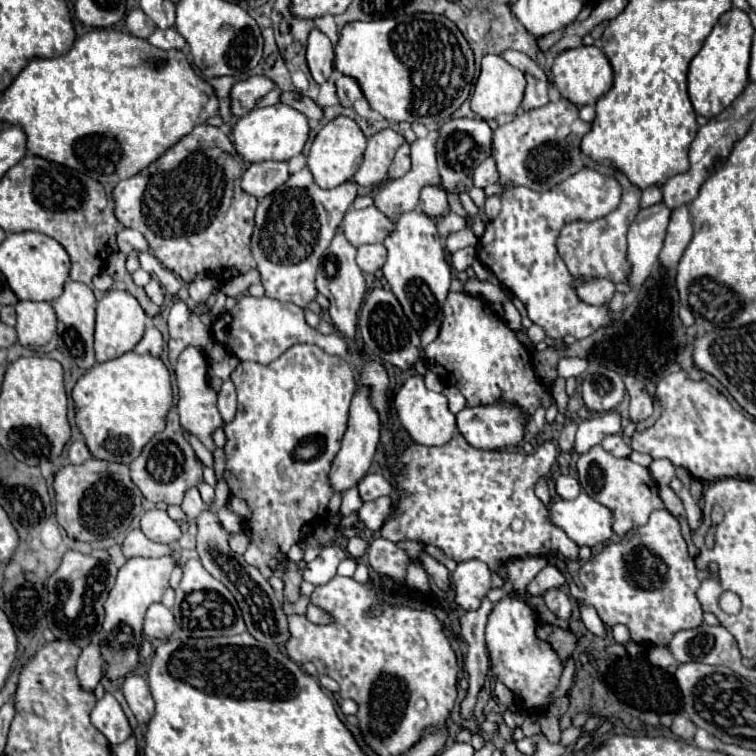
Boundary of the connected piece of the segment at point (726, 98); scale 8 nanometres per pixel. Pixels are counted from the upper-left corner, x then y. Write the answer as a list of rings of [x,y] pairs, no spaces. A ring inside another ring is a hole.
[[[737,7],[729,9],[719,17],[711,35],[705,39],[701,51],[689,63],[687,87],[691,103],[699,115],[707,119],[719,115],[725,107],[729,107],[735,101],[735,97],[741,95],[741,91],[749,83],[747,67],[749,67],[749,49],[753,33],[755,29],[751,25],[749,15]]]

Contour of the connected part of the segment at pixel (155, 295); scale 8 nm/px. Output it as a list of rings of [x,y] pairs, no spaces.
[[[151,279],[151,283],[145,287],[147,297],[155,303],[155,305],[163,305],[163,287],[159,285],[157,279]]]

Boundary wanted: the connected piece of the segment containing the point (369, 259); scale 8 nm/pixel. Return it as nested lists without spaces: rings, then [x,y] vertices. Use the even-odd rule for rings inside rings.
[[[381,243],[375,245],[361,245],[357,249],[357,265],[363,273],[375,273],[383,267],[387,259],[387,249]]]

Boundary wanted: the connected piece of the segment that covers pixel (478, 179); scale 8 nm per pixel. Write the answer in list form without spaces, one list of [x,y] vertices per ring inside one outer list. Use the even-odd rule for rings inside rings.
[[[487,157],[473,173],[473,183],[475,187],[481,187],[485,189],[487,185],[491,183],[497,183],[499,181],[499,171],[497,171],[497,165],[495,165],[495,159],[493,157]]]

